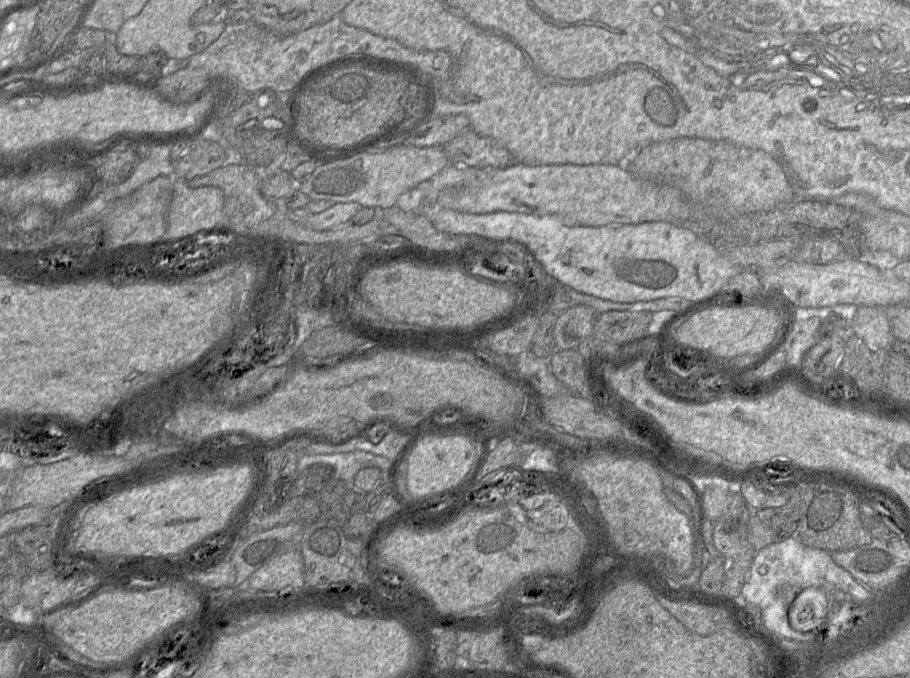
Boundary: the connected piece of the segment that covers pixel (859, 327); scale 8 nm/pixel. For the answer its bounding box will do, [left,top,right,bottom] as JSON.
[851,306,894,350]

